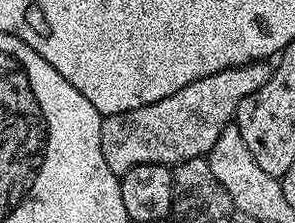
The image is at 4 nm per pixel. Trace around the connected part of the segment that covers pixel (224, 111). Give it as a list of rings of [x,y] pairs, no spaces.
[[[254,61],[250,65],[232,67],[218,71],[216,75],[196,79],[188,83],[188,87],[176,91],[176,95],[168,95],[168,99],[160,99],[148,107],[136,107],[127,113],[111,113],[103,116],[100,127],[100,151],[104,155],[104,163],[108,163],[108,167],[112,167],[114,173],[121,175],[137,165],[173,167],[193,157],[206,157],[216,139],[220,139],[220,135],[226,130],[226,126],[237,118],[240,103],[245,97],[264,87],[271,72],[271,66],[266,61]]]

